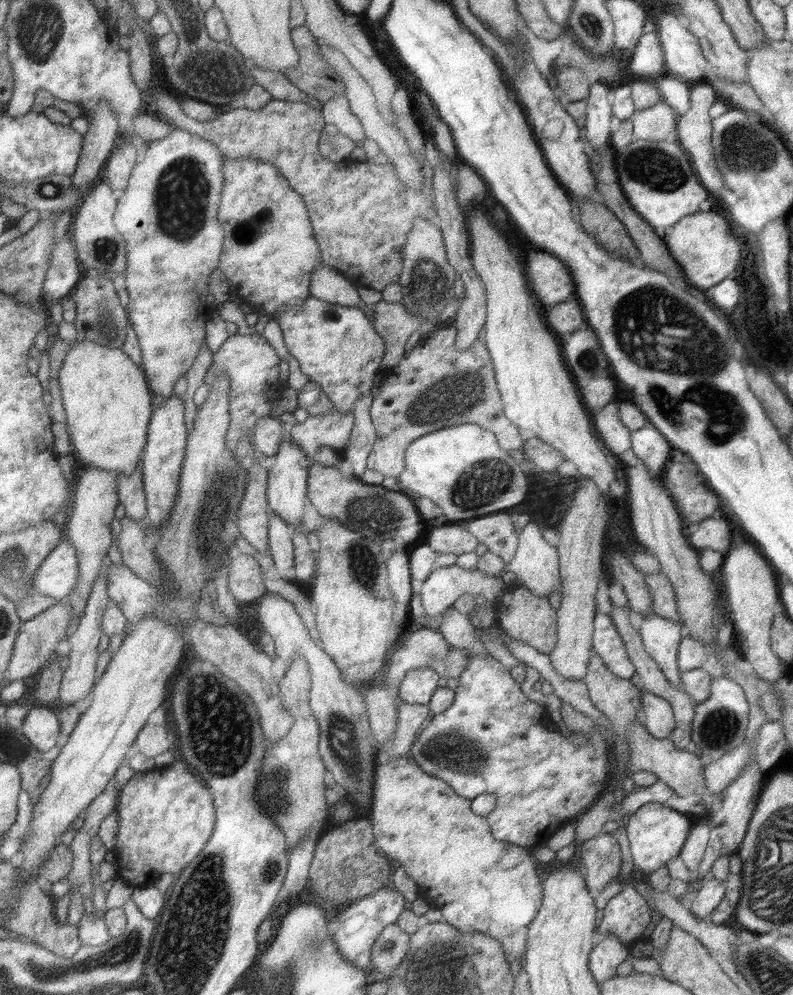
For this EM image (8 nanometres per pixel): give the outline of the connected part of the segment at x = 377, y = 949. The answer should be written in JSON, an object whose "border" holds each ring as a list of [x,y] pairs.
{"border":[[[397,924],[385,926],[371,948],[371,978],[393,976],[393,970],[401,966],[411,944],[411,936],[405,934]]]}

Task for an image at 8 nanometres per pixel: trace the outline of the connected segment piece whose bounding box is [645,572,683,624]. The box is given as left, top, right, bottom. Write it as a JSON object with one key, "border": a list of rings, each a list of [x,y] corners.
{"border":[[[655,572],[655,574],[645,576],[645,582],[647,582],[649,592],[653,596],[653,614],[657,614],[657,616],[661,616],[665,620],[681,624],[683,620],[681,620],[681,614],[677,610],[675,588],[669,582],[669,578],[665,574],[661,574],[661,572]]]}

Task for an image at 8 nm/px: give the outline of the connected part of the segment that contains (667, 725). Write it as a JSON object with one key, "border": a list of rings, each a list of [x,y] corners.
{"border":[[[651,692],[641,696],[641,722],[653,738],[669,738],[675,730],[675,714],[671,704]]]}

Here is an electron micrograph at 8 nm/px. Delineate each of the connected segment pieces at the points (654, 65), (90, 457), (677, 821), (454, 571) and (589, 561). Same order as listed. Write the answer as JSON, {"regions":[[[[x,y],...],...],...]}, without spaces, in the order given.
{"regions":[[[[645,32],[633,48],[629,70],[635,76],[651,76],[651,74],[665,74],[665,60],[663,50],[659,44],[657,32]]],[[[93,340],[69,344],[57,378],[61,402],[65,408],[65,424],[73,452],[85,466],[97,466],[107,472],[131,476],[141,460],[147,442],[147,426],[151,420],[151,390],[145,374],[135,366],[121,348],[99,346]]],[[[647,802],[635,814],[629,814],[625,818],[625,830],[627,830],[627,842],[635,874],[647,878],[647,874],[653,874],[661,866],[667,866],[669,860],[677,858],[687,840],[689,828],[691,828],[689,814],[675,812],[671,808],[661,806],[659,802]]],[[[437,566],[429,576],[427,580],[423,582],[423,588],[419,592],[419,600],[421,600],[421,606],[423,606],[423,616],[427,618],[433,618],[437,620],[459,596],[467,596],[467,594],[473,594],[477,598],[477,594],[485,596],[485,600],[489,604],[497,604],[497,600],[503,596],[503,592],[509,588],[511,584],[503,584],[501,582],[501,576],[493,576],[493,574],[485,574],[481,570],[463,570],[459,566]]],[[[581,480],[571,506],[563,514],[559,534],[561,542],[557,544],[559,552],[559,576],[561,576],[561,606],[557,610],[557,644],[549,654],[551,666],[557,674],[569,680],[583,680],[587,674],[591,648],[593,648],[593,620],[597,614],[595,594],[597,582],[603,578],[601,564],[603,564],[603,538],[605,526],[609,520],[607,500],[601,496],[601,490],[595,486],[593,480]]]]}

